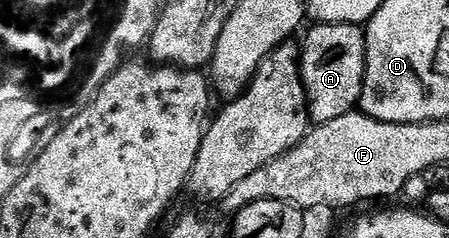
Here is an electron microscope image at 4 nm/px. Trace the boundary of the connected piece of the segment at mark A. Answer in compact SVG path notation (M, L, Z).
M313 23L312 29L304 36L304 45L299 45L298 84L302 89L303 99L306 101L307 114L313 125L334 122L334 118L342 118L347 112L353 111L360 102L360 87L364 81L364 61L362 59L362 28L359 24L318 24Z

